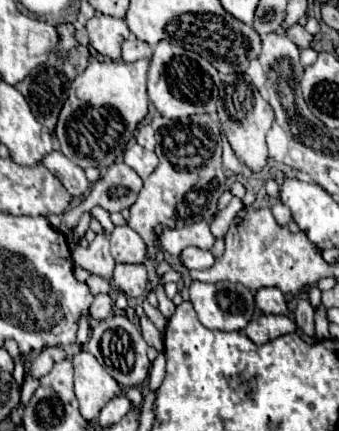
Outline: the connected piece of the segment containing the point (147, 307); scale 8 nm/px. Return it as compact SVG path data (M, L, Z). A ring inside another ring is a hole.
M144 300L142 303L145 314L149 319L154 323L154 325L160 330L164 331L167 327L168 320L161 314L158 308L153 307L148 303L147 300Z

